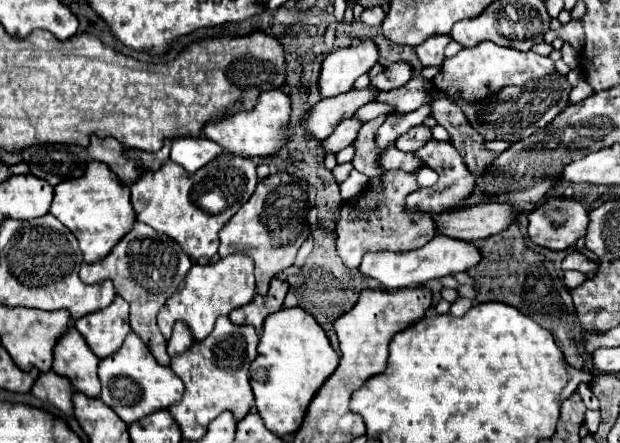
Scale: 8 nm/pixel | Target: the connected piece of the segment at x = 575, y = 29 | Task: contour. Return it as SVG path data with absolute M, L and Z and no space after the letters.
M569 21L565 23L559 31L547 31L545 33L545 41L551 43L555 37L561 37L565 43L569 43L577 53L583 49L585 37L583 37L583 25L581 21Z

